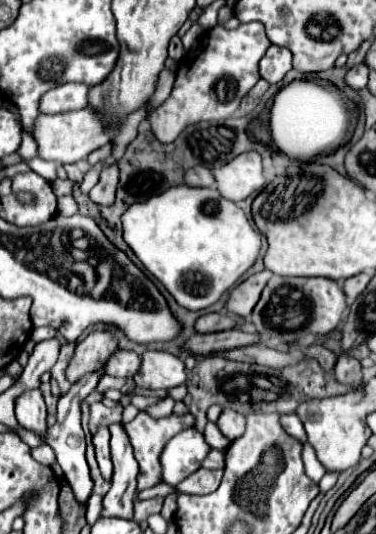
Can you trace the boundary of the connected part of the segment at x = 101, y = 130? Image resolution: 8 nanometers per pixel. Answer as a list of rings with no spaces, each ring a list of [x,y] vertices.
[[[90,108],[74,110],[74,112],[64,112],[64,114],[56,114],[56,116],[40,114],[34,120],[32,138],[38,144],[38,156],[42,160],[50,160],[50,162],[58,162],[58,164],[78,162],[78,160],[86,158],[90,152],[94,152],[96,148],[100,148],[100,146],[104,146],[106,142],[112,140],[110,128]]]

